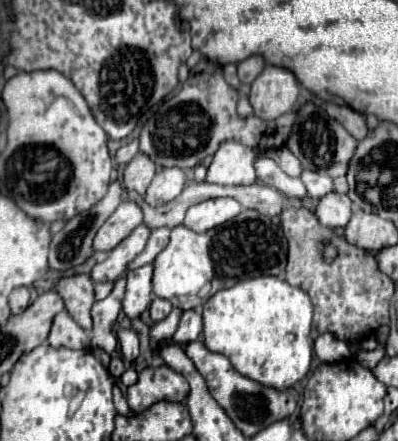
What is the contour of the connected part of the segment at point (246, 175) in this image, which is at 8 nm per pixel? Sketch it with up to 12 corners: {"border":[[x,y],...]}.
{"border":[[237,140],[215,152],[207,182],[257,182],[255,160],[265,152]]}

